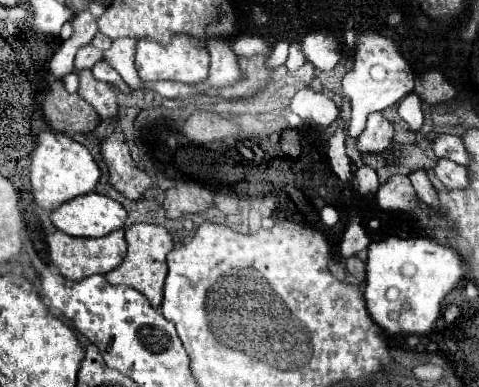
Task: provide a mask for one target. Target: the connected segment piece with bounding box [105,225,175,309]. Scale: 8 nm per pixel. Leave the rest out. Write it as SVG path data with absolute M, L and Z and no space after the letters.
M131 225L125 231L125 239L127 239L127 245L129 245L125 261L117 269L109 271L105 275L105 279L109 283L121 283L121 285L129 285L129 287L137 289L157 309L161 305L161 299L163 299L163 283L165 283L165 277L167 277L167 253L175 245L173 237L161 225Z

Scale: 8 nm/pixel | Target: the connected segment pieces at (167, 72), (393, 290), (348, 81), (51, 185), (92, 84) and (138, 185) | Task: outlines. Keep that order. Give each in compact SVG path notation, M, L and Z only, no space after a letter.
M177 35L169 43L159 43L155 39L141 39L137 43L137 55L135 55L137 71L141 79L145 81L179 81L187 85L199 85L205 83L209 77L209 47L203 41L197 41L195 37Z
M389 237L371 241L365 263L365 303L369 317L387 335L423 335L429 333L441 315L443 297L463 277L463 261L449 245L429 237L399 239Z
M361 31L357 35L355 43L355 57L353 67L343 77L343 93L351 101L351 121L347 127L349 137L357 139L363 129L369 113L379 113L391 105L395 105L399 99L403 99L407 93L413 91L413 71L399 53L393 39L375 33L375 31Z
M41 131L35 139L35 147L31 153L29 179L35 203L47 211L53 211L77 195L91 193L99 179L99 167L81 143L69 139L59 131Z
M83 69L79 73L79 89L77 95L87 101L97 115L107 121L107 119L117 119L119 115L119 107L117 107L117 99L115 99L115 91L111 89L109 83L99 81L93 77L93 73L89 69Z
M115 129L111 135L107 135L99 147L101 157L109 169L109 183L113 189L127 199L137 201L153 185L153 181L131 159L131 151L121 129Z

